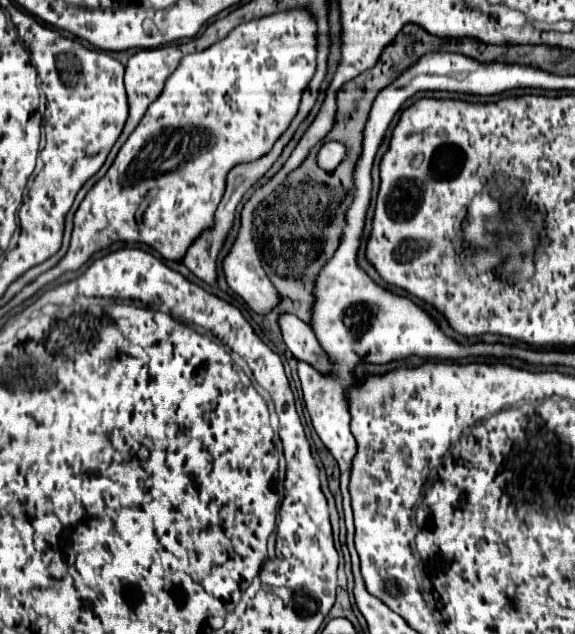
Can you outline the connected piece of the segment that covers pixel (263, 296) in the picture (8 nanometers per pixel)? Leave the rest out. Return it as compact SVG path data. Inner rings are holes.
M243 227L235 247L223 261L223 273L229 287L249 305L251 311L267 315L281 303L281 297L265 271L251 271L251 255L255 253L249 251L249 229Z

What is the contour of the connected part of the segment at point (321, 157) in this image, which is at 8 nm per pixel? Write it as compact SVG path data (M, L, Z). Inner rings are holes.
M329 141L321 147L321 151L317 155L317 163L325 171L333 171L345 157L347 157L347 145L343 145L339 141Z

